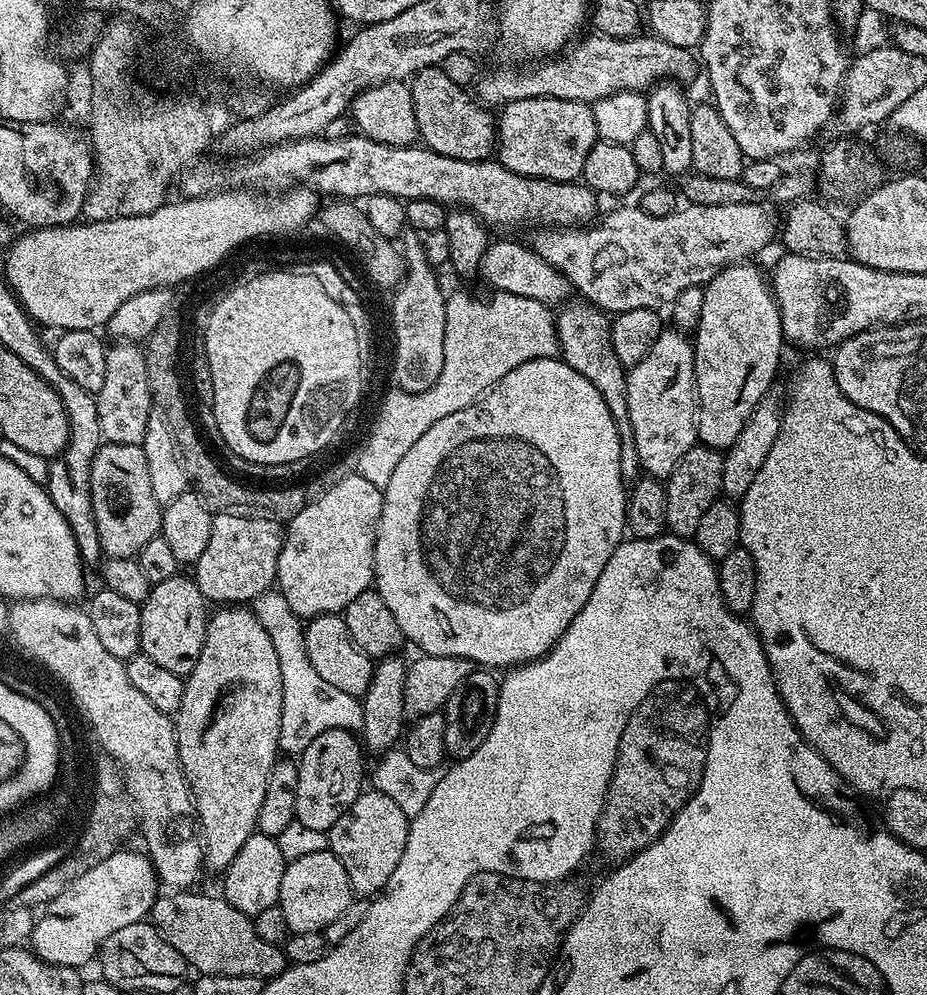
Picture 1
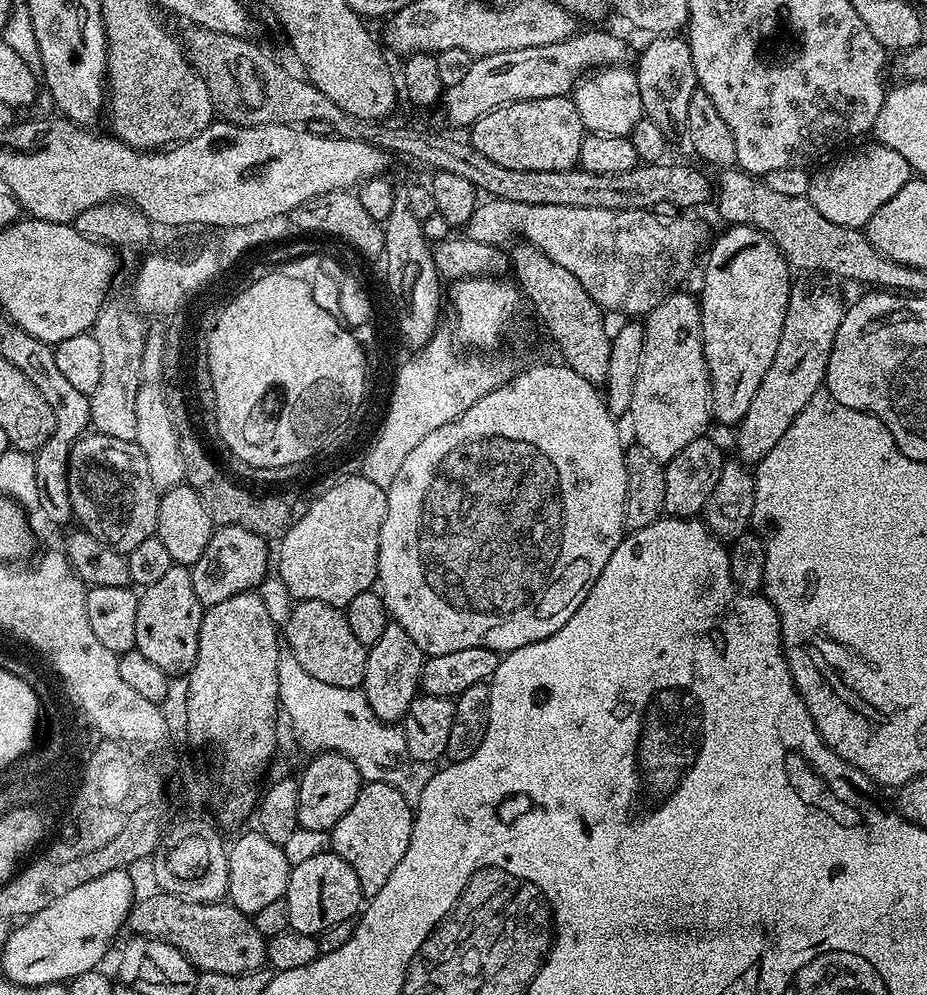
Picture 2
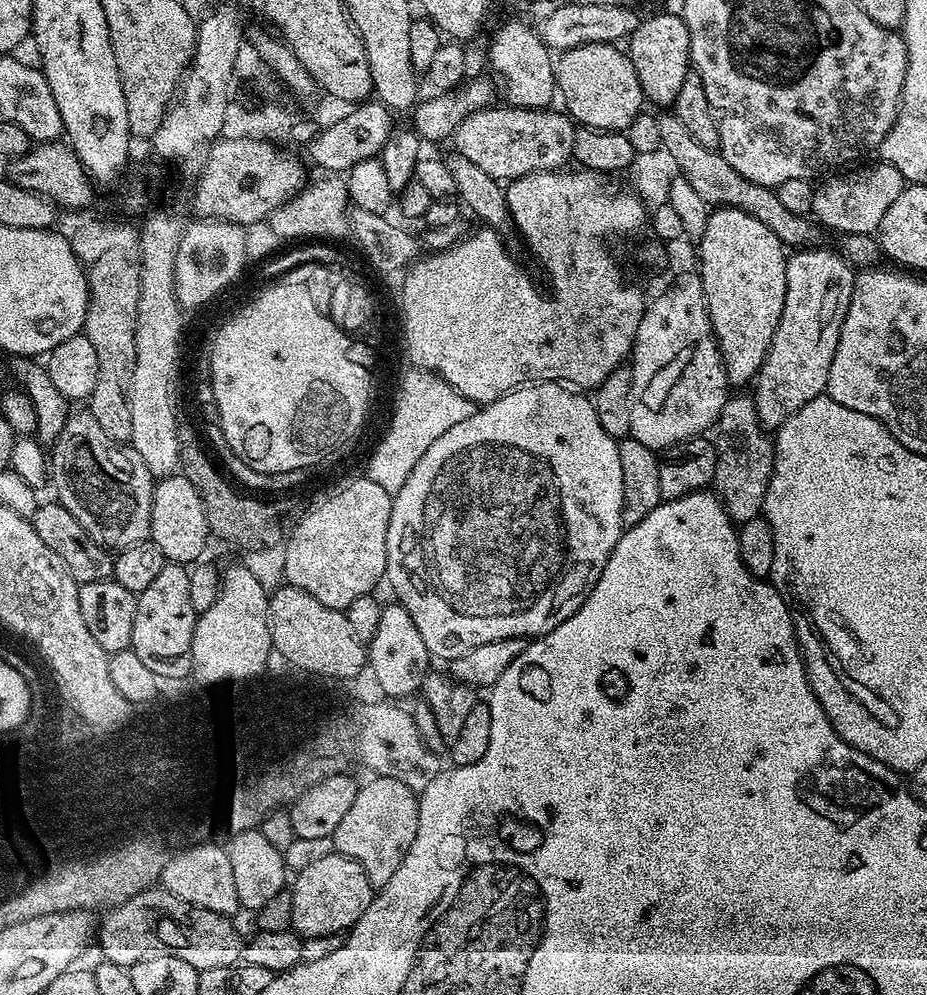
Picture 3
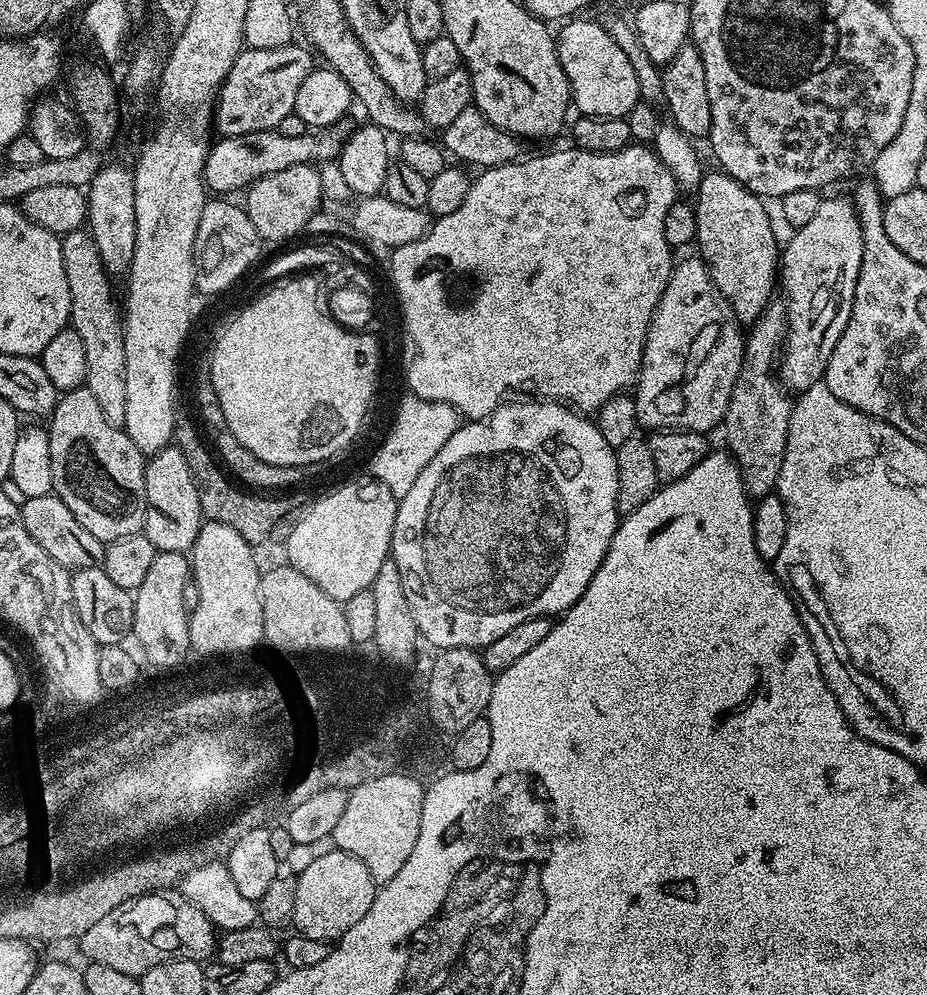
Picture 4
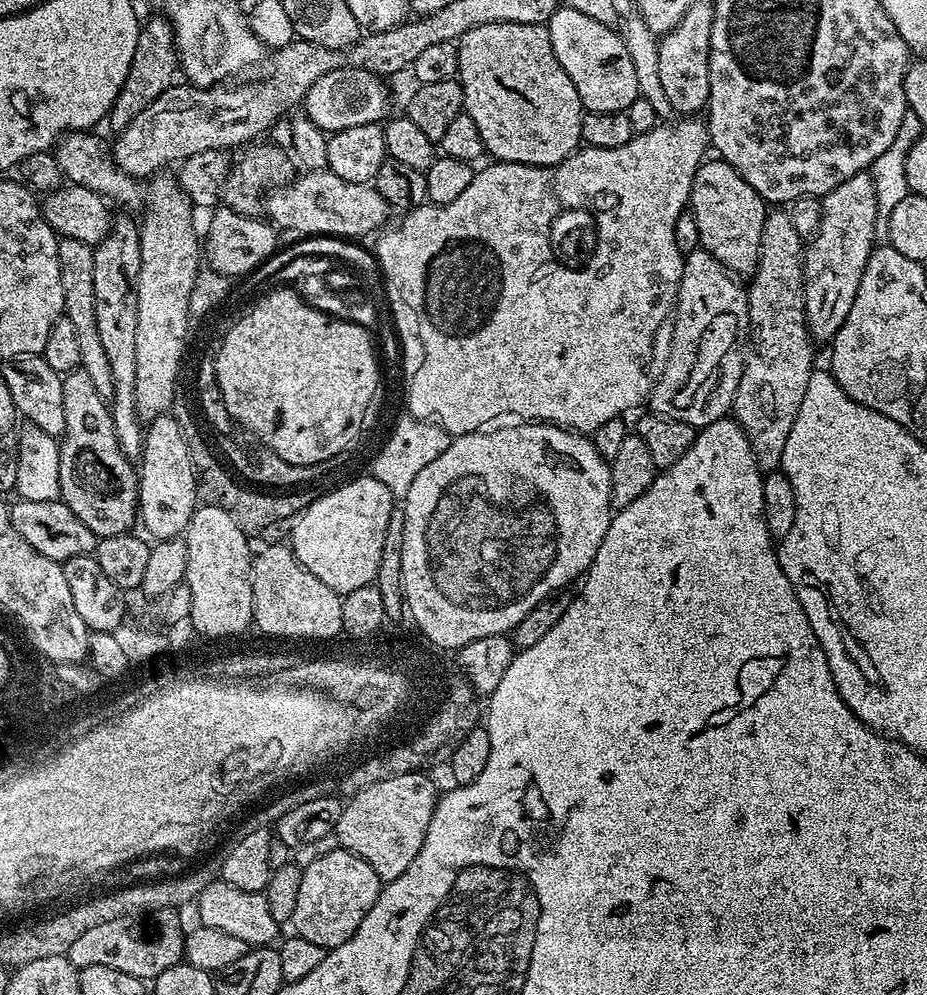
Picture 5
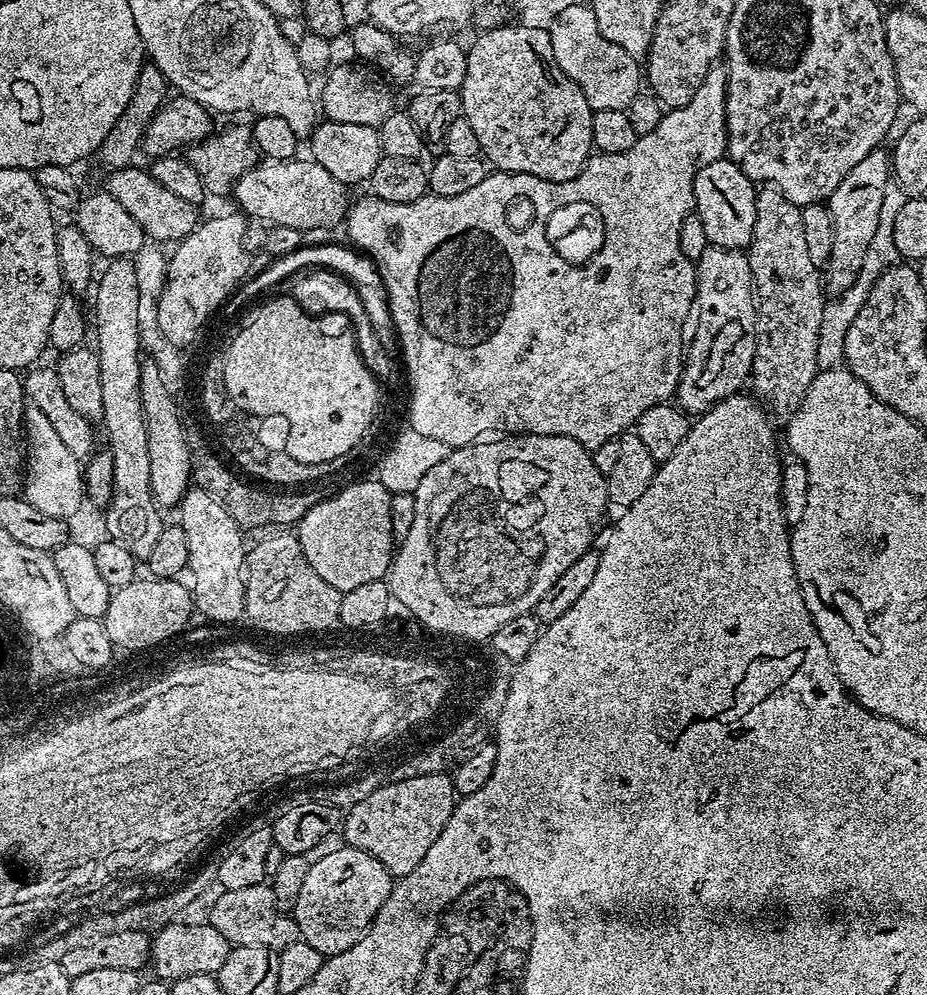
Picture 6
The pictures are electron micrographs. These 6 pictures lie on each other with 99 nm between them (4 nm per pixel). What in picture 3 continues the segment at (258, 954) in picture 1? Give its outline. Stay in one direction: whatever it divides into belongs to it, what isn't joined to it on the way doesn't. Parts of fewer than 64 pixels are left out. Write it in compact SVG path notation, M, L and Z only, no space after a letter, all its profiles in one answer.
M145 890L140 895L132 896L123 904L117 904L107 914L108 917L98 924L98 944L100 940L100 948L103 959L114 962L118 966L131 969L137 960L141 959L142 951L140 948L148 948L144 950L152 950L155 944L161 944L161 949L167 950L171 955L182 958L186 962L190 962L190 966L194 966L197 970L210 970L214 966L230 966L231 964L241 963L244 955L245 941L240 940L240 932L235 928L233 917L223 916L214 910L206 910L194 906L190 902L186 902L177 896L171 896L169 892L163 890Z

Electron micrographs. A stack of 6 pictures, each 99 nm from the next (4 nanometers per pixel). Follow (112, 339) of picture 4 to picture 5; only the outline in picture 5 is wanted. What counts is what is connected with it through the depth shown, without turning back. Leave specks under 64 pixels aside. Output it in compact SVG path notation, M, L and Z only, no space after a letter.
M61 239L58 246L58 270L62 274L62 298L64 311L74 322L78 343L82 350L80 368L89 376L94 390L105 398L114 394L114 374L110 372L110 362L106 359L106 349L98 338L98 322L94 314L94 254L93 245L77 240Z

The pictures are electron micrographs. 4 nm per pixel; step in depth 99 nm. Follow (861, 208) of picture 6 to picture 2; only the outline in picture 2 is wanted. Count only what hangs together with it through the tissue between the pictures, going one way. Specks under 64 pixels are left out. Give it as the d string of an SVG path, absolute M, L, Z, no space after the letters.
M812 292L809 296L799 296L793 294L788 298L788 313L786 322L782 326L782 338L778 342L778 350L774 354L774 362L770 362L770 370L766 370L766 378L762 378L762 386L754 394L750 401L750 410L742 419L736 432L736 452L741 461L749 466L760 463L774 446L782 439L782 434L790 430L790 422L798 418L798 414L814 398L814 394L824 388L824 375L826 366L830 362L830 350L834 346L834 334L844 317L845 301L840 301L838 297L831 296L828 292Z

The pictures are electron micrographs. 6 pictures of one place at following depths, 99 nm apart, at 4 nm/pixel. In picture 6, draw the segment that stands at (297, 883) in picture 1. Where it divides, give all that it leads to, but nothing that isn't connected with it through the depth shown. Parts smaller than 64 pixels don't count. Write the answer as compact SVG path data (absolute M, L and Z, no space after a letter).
M345 846L309 864L298 902L290 913L296 921L299 939L314 946L326 958L350 950L350 946L362 939L366 929L372 927L372 919L382 910L382 902L390 898L393 883L386 866L374 854L366 854L366 850Z

